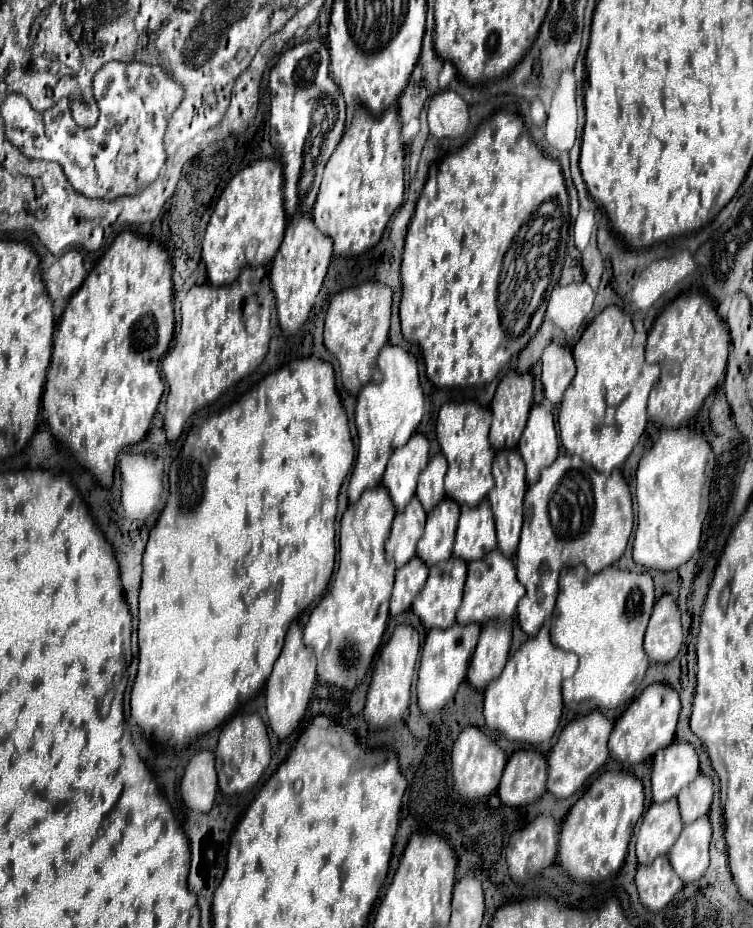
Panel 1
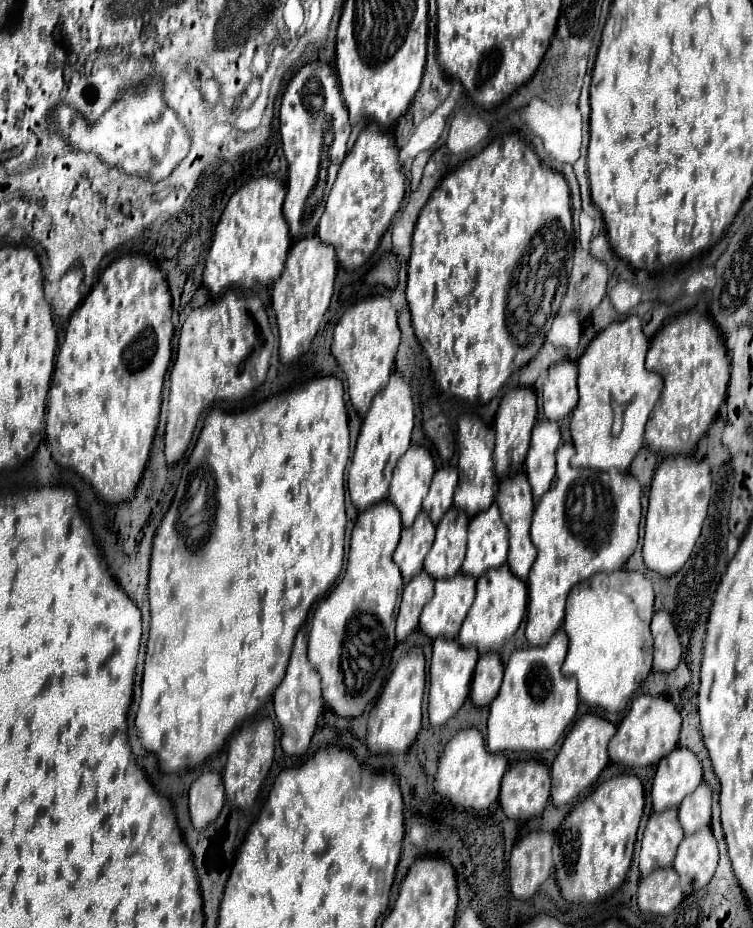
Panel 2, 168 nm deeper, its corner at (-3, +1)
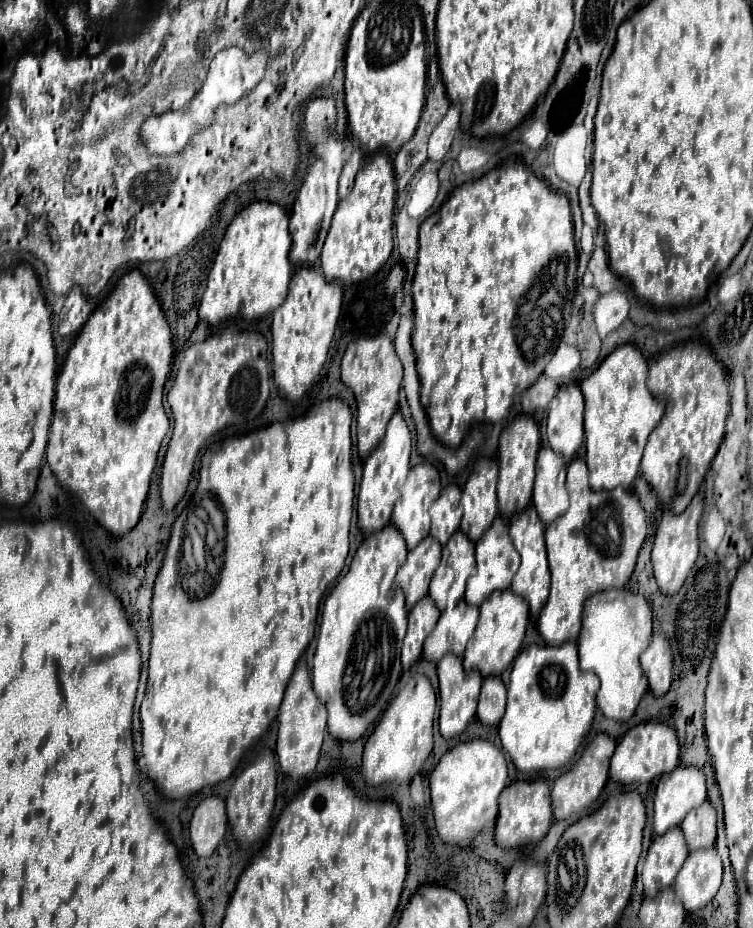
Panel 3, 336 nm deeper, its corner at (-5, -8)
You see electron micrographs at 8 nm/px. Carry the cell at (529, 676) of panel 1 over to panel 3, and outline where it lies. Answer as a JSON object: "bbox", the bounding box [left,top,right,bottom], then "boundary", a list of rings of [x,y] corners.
{"bbox":[499,644,599,772],"boundary":[[[577,644],[529,646],[513,662],[507,688],[507,710],[499,722],[499,740],[521,772],[539,772],[565,766],[581,746],[595,714],[599,680],[579,670]]]}

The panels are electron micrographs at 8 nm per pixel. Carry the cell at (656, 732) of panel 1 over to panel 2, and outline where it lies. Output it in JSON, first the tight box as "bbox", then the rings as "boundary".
{"bbox":[609,695,681,767],"boundary":[[[639,695],[633,699],[627,717],[619,723],[617,733],[609,743],[609,759],[625,767],[653,765],[659,759],[667,757],[677,747],[679,727],[681,727],[681,715],[667,697]]]}

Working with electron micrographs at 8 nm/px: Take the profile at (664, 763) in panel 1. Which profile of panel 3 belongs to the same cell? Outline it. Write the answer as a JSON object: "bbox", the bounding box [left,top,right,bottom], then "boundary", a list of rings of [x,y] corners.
{"bbox":[655,766,705,834],"boundary":[[[679,766],[673,772],[661,776],[655,790],[655,834],[663,834],[669,828],[679,826],[685,814],[705,800],[705,774],[701,768]]]}

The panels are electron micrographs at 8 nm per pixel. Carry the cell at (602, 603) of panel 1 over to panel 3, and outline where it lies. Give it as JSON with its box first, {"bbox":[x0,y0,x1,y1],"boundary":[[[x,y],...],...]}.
{"bbox":[577,590,653,720],"boundary":[[[603,590],[585,602],[577,640],[579,668],[583,672],[597,674],[601,686],[595,702],[597,708],[611,720],[629,720],[641,696],[647,692],[647,678],[639,664],[639,656],[645,652],[651,640],[651,618],[653,614],[649,602],[631,590]]]}

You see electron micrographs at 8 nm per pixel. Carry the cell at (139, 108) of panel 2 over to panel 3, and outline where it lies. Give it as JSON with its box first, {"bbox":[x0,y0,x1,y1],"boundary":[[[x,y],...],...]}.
{"bbox":[139,48,267,156],"boundary":[[[227,48],[227,72],[211,70],[209,80],[205,80],[203,90],[199,92],[199,96],[195,96],[195,100],[189,104],[187,110],[179,110],[179,112],[169,110],[159,116],[147,118],[139,130],[141,146],[145,146],[147,154],[151,154],[151,156],[181,154],[183,148],[193,140],[193,136],[199,130],[209,128],[209,124],[213,122],[213,114],[221,104],[235,104],[239,98],[243,98],[243,94],[247,94],[263,78],[265,64],[267,64],[265,54],[255,54],[255,56],[247,58],[243,54],[243,50]]]}

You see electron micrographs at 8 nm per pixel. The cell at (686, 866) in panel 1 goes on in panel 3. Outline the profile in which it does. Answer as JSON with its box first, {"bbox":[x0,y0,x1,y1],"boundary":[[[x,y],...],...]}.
{"bbox":[673,848,723,912],"boundary":[[[701,848],[701,852],[689,852],[673,890],[677,900],[683,902],[687,912],[699,910],[713,900],[723,878],[721,858],[715,848]]]}

